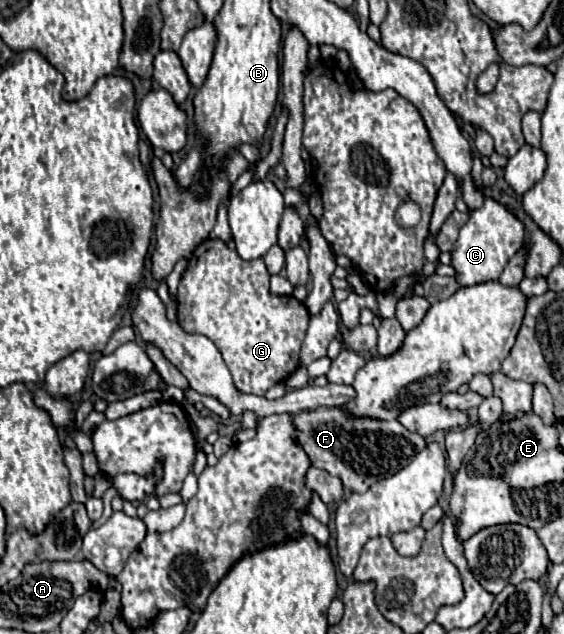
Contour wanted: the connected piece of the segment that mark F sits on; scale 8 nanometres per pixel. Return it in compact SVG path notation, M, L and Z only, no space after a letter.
M317 408L317 410L307 410L295 416L297 428L301 430L301 446L305 446L305 452L309 454L309 458L313 458L313 466L331 472L333 476L341 478L343 486L349 488L351 492L367 492L371 484L393 476L395 472L399 472L401 468L405 468L409 464L409 460L413 460L413 456L417 454L417 450L425 448L425 440L419 434L413 434L409 430L405 430L397 420L391 422L377 422L373 418L351 418L349 414L345 414L345 410L341 408Z

